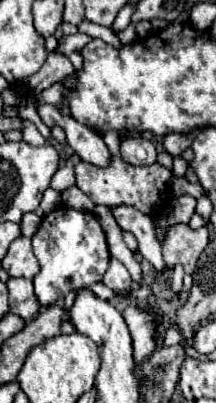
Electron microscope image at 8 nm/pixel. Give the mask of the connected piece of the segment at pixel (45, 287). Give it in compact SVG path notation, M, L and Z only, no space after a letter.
M57 208L43 218L37 234L33 236L33 250L41 266L33 280L41 306L49 306L85 284L101 282L111 258L97 218L91 212L77 212L71 208Z

